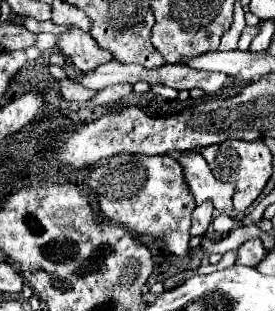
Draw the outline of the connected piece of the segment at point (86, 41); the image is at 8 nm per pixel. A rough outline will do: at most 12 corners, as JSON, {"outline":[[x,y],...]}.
{"outline":[[78,27],[58,35],[74,75],[112,61],[90,33]]}

